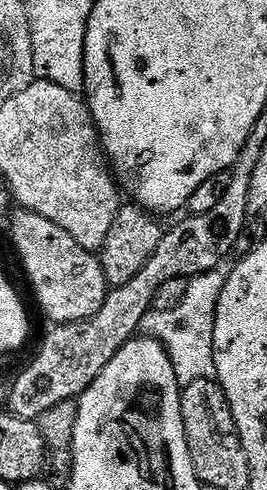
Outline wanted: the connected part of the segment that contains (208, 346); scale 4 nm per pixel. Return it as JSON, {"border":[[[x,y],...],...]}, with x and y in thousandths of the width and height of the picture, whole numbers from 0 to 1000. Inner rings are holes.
{"border":[[[831,549],[787,551],[742,559],[697,578],[700,594],[670,618],[622,627],[633,637],[633,694],[610,692],[610,629],[573,629],[543,645],[528,667],[554,690],[581,690],[625,712],[633,735],[663,759],[674,784],[738,776],[805,771],[805,655],[813,653],[813,620],[828,612],[828,596],[850,578],[850,559]]]}

